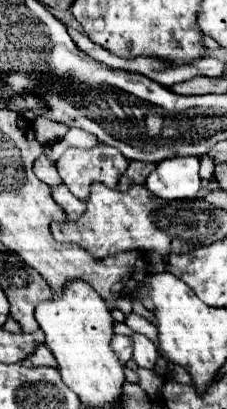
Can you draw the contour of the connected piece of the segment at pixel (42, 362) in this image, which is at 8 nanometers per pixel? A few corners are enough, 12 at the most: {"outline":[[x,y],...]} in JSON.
{"outline":[[46,345],[38,351],[22,365],[56,367],[56,359]]}

